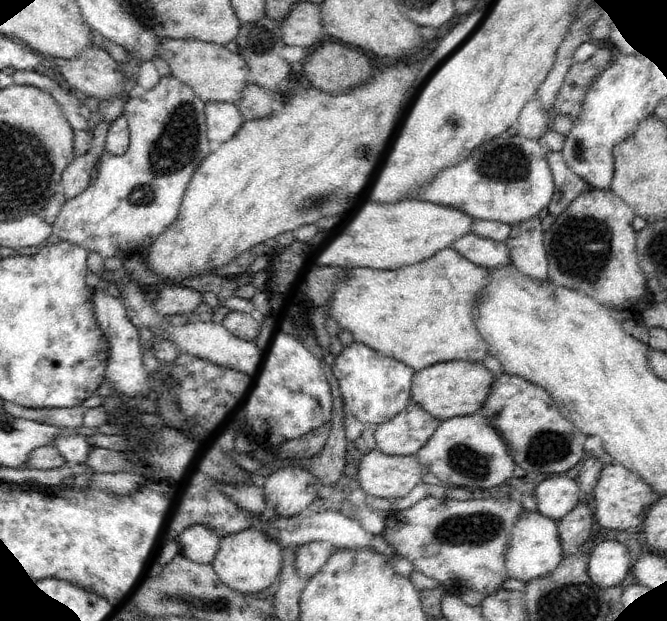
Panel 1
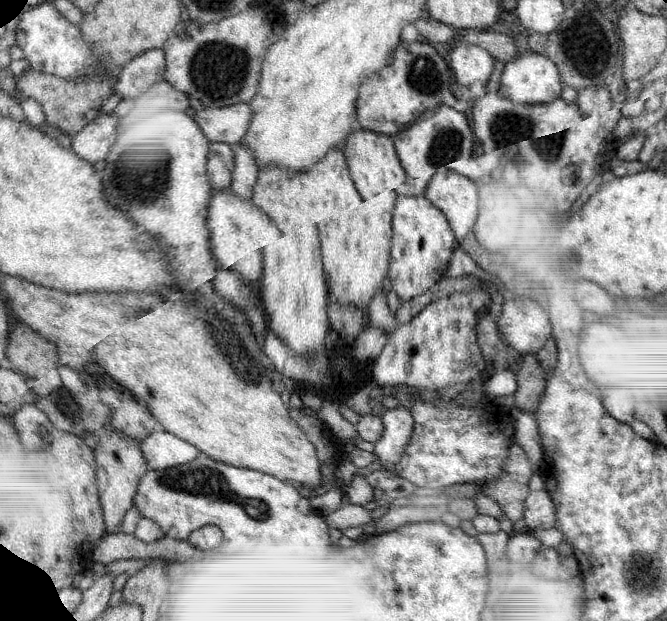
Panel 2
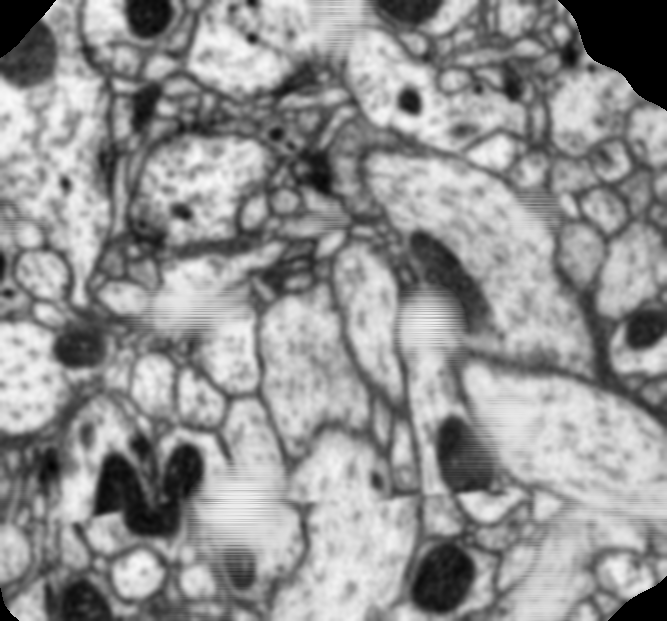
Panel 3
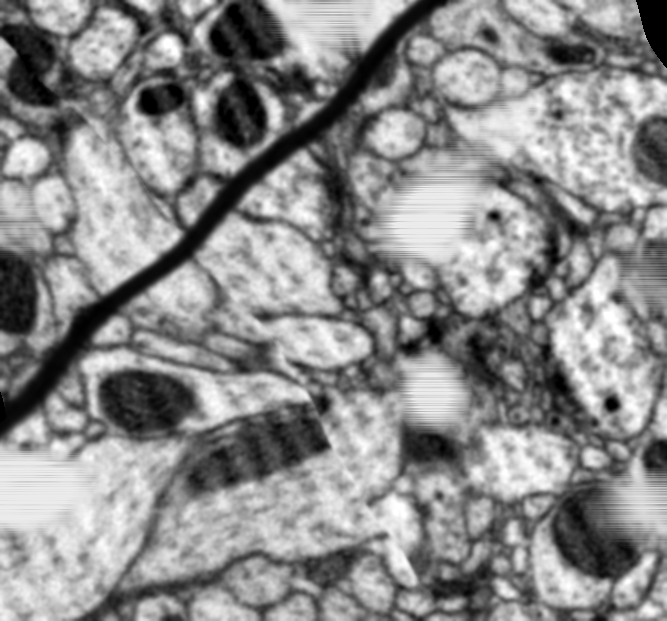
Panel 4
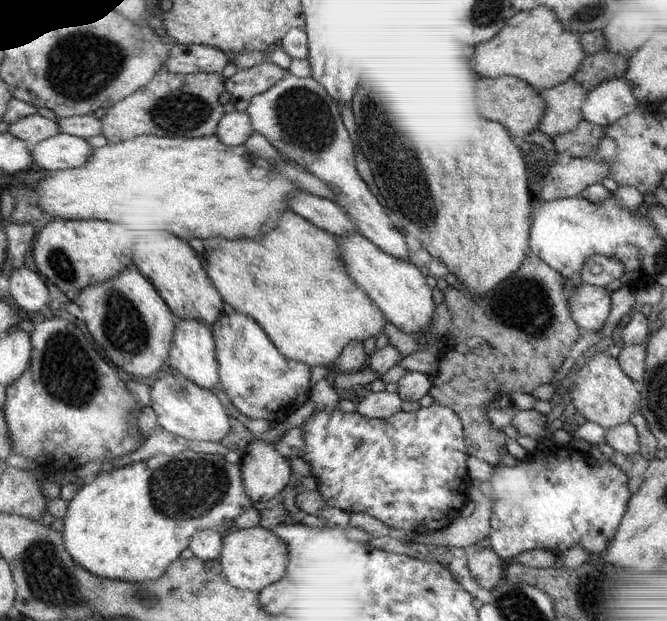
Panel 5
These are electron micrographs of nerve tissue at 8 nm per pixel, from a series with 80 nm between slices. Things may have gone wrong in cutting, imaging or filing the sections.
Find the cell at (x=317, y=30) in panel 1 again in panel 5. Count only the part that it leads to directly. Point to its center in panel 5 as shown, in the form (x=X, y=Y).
(x=564, y=101)

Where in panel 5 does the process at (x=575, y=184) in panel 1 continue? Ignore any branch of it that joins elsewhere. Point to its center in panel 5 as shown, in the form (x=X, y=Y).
(x=247, y=83)

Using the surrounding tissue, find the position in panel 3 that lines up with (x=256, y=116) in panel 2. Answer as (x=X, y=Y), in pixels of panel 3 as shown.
(x=406, y=529)

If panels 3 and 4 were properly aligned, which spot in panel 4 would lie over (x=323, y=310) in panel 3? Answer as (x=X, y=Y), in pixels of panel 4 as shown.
(x=296, y=297)

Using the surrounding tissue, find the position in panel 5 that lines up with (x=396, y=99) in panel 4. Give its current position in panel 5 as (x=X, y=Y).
(x=236, y=494)

